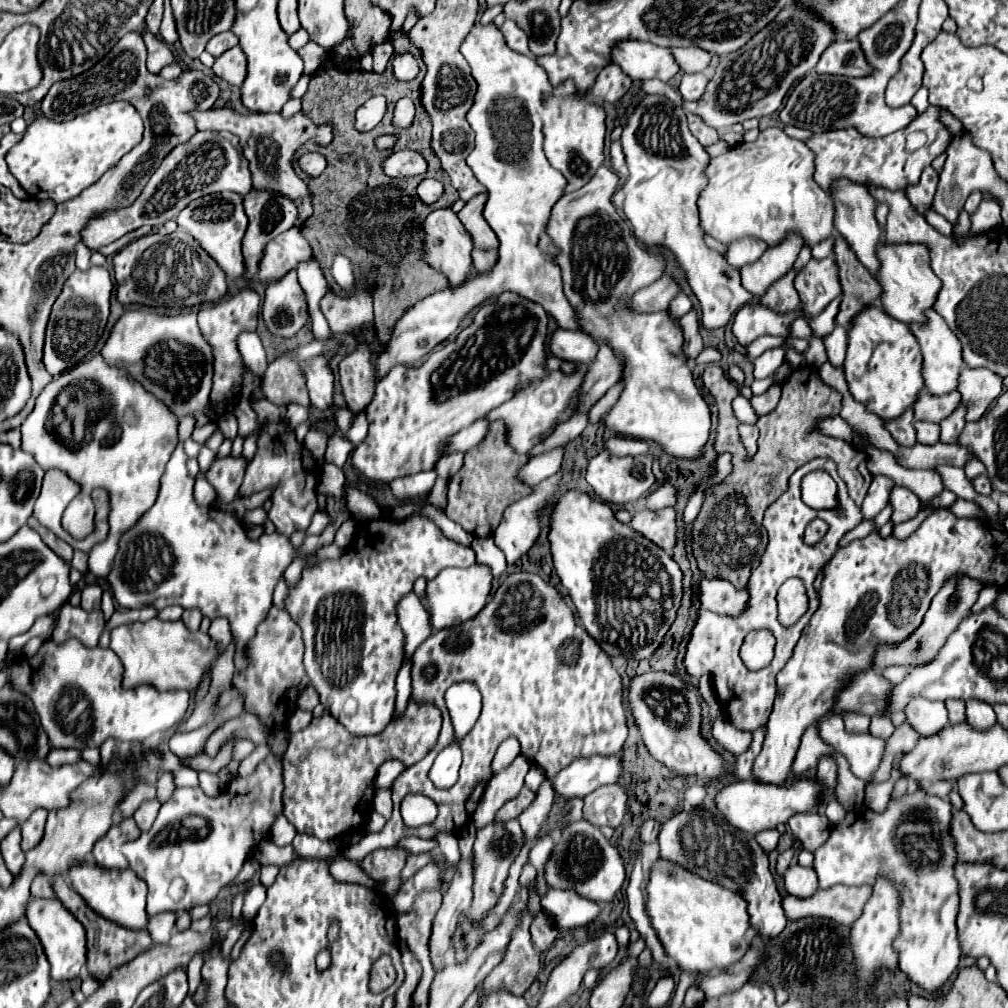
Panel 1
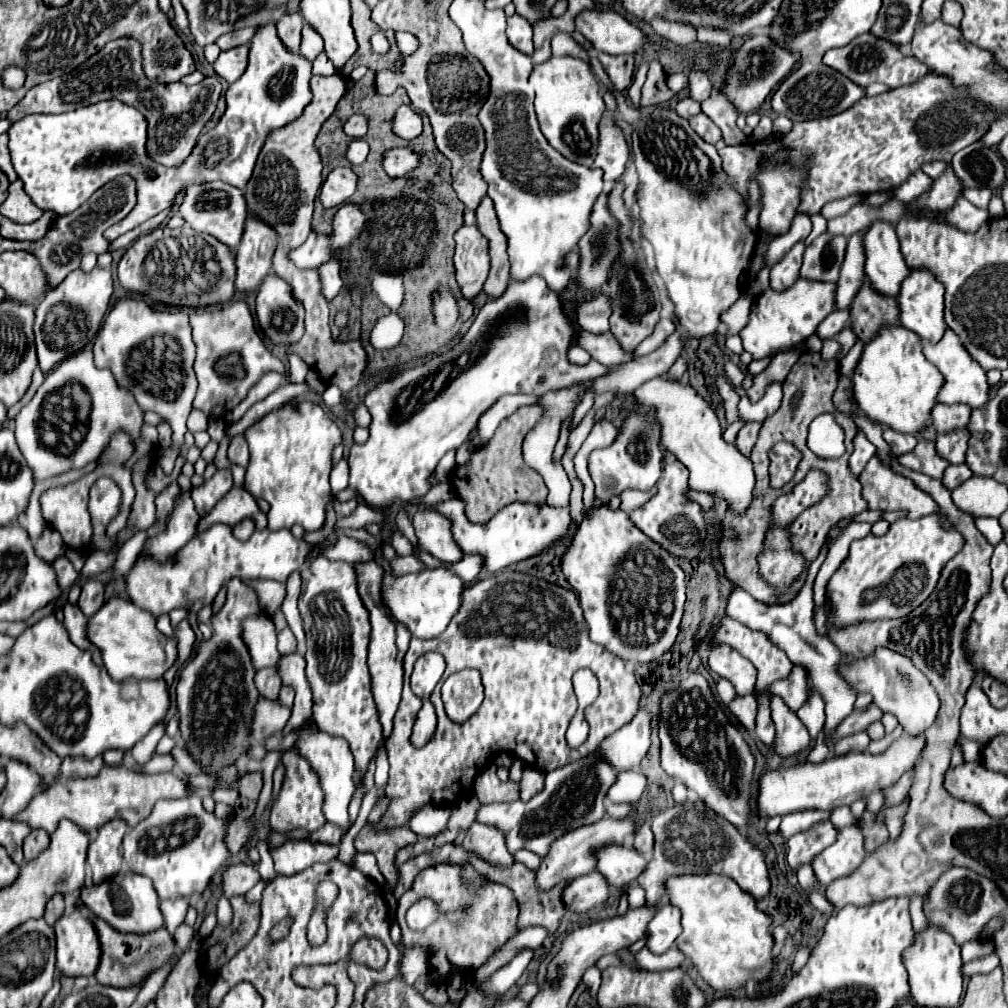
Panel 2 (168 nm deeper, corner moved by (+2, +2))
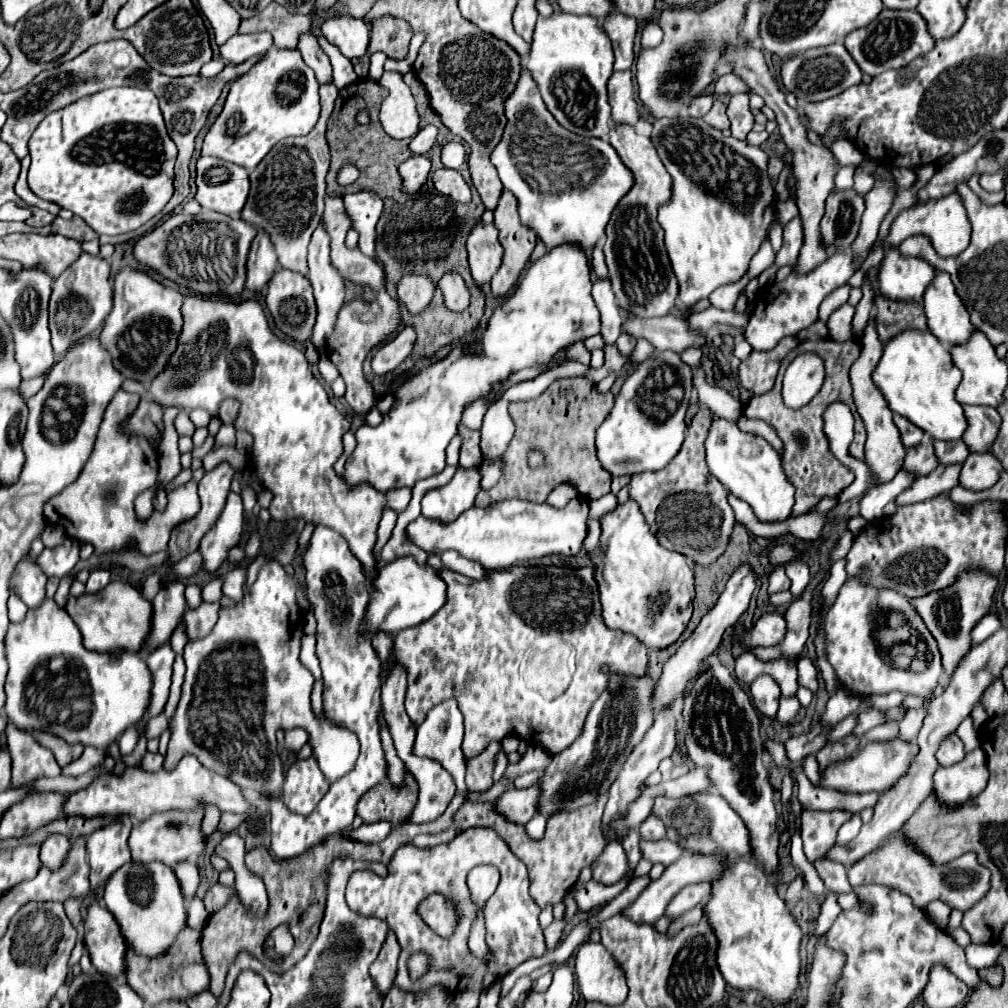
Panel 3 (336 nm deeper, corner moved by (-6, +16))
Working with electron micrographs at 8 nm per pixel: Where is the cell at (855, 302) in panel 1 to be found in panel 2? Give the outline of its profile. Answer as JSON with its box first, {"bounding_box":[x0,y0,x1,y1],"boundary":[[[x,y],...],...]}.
{"bounding_box":[849,280,897,342],"boundary":[[[865,280],[849,306],[849,314],[851,330],[861,342],[867,342],[883,324],[897,322],[897,300],[893,296],[879,294],[871,288],[871,282]]]}

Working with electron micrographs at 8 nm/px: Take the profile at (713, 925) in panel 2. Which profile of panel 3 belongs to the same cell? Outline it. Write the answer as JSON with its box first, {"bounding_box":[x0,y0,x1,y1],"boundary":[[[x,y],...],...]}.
{"bounding_box":[705,860,801,1006],"boundary":[[[735,860],[733,864],[729,864],[721,880],[713,882],[713,890],[705,906],[705,914],[713,924],[713,930],[717,932],[717,940],[719,940],[717,962],[727,984],[737,990],[757,990],[759,994],[763,994],[763,998],[771,1000],[775,1006],[787,1004],[793,998],[795,990],[799,988],[801,928],[797,926],[795,918],[787,910],[785,902],[779,898],[777,888],[769,884],[769,880],[755,866],[755,862]]]}

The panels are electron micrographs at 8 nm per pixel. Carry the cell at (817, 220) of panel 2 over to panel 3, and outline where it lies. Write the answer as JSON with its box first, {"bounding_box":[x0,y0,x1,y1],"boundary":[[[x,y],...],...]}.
{"bounding_box":[835,164,855,190],"boundary":[[[849,164],[849,166],[841,166],[839,172],[837,172],[837,180],[835,180],[835,190],[847,190],[853,186],[853,172],[855,172],[855,166]]]}

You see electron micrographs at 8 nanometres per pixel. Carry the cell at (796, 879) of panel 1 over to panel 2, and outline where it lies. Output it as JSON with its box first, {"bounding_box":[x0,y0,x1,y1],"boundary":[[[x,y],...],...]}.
{"bounding_box":[807,890,831,914],"boundary":[[[819,890],[809,892],[807,898],[809,898],[809,902],[811,902],[817,910],[821,910],[821,912],[825,912],[825,914],[831,914],[831,906],[829,906],[829,902],[825,900],[825,896],[823,896]]]}

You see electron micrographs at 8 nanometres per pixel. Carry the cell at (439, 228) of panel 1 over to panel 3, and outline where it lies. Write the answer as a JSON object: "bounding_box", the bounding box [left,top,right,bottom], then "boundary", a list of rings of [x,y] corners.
{"bounding_box":[467,222,503,286],"boundary":[[[477,222],[467,238],[467,250],[471,274],[477,280],[477,286],[489,284],[503,262],[503,246],[497,238],[497,228],[493,224]]]}

